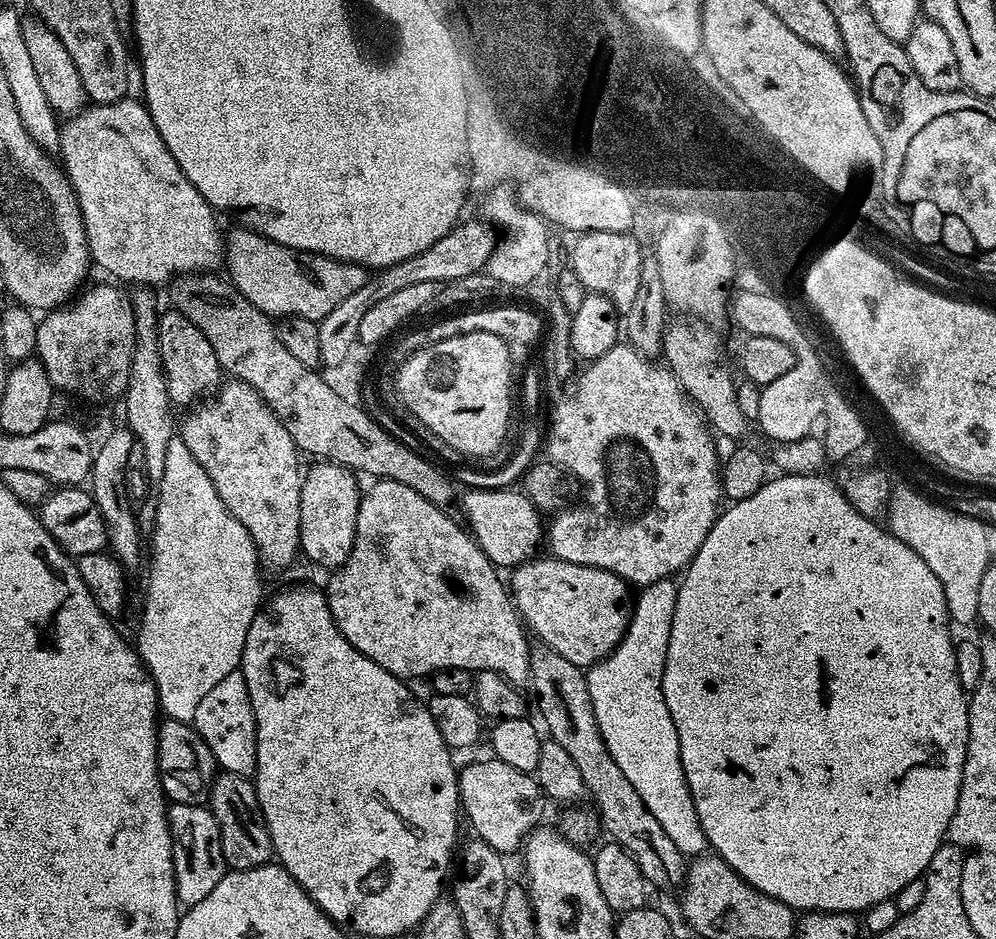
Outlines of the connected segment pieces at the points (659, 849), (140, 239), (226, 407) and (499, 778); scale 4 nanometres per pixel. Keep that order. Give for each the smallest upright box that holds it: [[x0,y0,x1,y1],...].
[[528,646,686,889],[58,99,226,288],[179,378,302,572],[458,758,546,854]]

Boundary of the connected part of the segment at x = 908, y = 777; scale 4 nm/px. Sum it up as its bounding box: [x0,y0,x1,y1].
[660,475,969,914]

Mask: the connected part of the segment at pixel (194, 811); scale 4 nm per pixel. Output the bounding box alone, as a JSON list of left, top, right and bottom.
[168,804,226,905]

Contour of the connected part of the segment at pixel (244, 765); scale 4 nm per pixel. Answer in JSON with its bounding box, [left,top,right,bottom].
[193,670,256,778]

